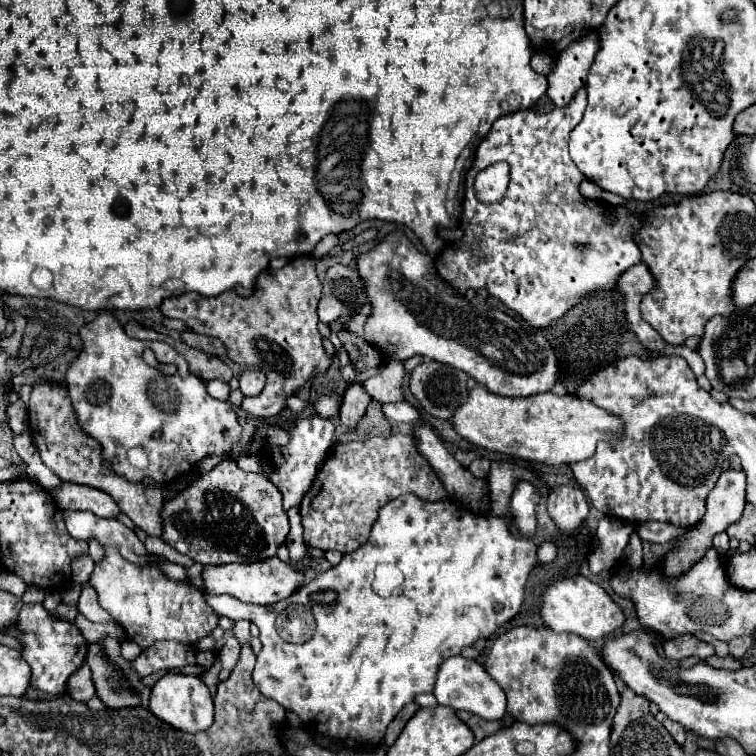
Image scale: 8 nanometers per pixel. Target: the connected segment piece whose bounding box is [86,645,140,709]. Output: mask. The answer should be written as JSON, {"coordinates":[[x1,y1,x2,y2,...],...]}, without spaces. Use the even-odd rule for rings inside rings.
{"coordinates":[[98,645,88,647,86,663,92,669,92,681,96,685,96,695,108,707,118,709,118,707,132,707,140,703,138,695,134,695,124,683,124,677,104,659,102,649]]}

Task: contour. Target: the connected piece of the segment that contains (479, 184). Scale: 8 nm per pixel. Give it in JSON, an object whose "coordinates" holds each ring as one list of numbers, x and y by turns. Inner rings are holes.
{"coordinates":[[491,165,478,173,476,177,476,197,482,203,494,203,504,196,509,184,509,167]]}

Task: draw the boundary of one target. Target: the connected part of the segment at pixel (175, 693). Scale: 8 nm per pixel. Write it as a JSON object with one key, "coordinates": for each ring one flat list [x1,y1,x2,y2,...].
{"coordinates":[[164,675,150,693,148,709,156,713,158,719,182,733,206,731,214,721,214,705,208,687,196,675]]}

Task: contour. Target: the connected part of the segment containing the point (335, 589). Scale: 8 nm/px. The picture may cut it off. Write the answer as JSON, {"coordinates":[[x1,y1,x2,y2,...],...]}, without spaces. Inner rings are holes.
{"coordinates":[[518,481,514,491,512,491,512,499,508,503,506,513,498,515,494,509,488,509,484,513,474,513,470,511,466,505,454,501,454,499,442,499,442,501,426,501,420,499,414,493,408,495,400,495,392,501,388,501,388,505,384,505,380,509,378,519,372,525,370,537,366,539,366,543,362,543,354,553,348,553,342,557,342,561,328,569,326,573,322,573,320,577,316,577,314,581,310,581,310,593,314,593,314,599,318,599,318,603,288,603,284,609,284,603,280,605,250,605,250,603,242,603,236,597,228,597,228,595,210,595,206,591,202,591,204,601,218,613,224,615,228,619,248,619,250,623,256,623,259,629,259,639,266,647,260,651,256,667,254,667,254,681,256,687,260,689,260,693,264,693,266,697,282,703,284,709,296,711,296,715,300,719,308,719,308,721,318,721,318,723,326,723,326,729,332,735,354,735,356,741,364,741,364,745,368,745,368,741,380,741,384,739,386,727,388,723,398,715,398,711,410,703,416,695,420,693,430,693,434,679,436,679,436,669,440,665,440,661,444,661,446,657,452,655,460,655,460,651,464,647,474,647,480,639,490,639,490,635,494,631,498,631,506,621,510,621,522,607,522,599,524,599,524,583,530,575,530,571,534,569,534,565,538,563,536,551,538,545,534,543,536,537,536,507,544,501,544,495,540,493,540,489,536,485,532,485,530,481],[510,527,516,527,520,533,514,533],[380,563,390,563,396,565,402,573,404,573,404,583,400,589,392,591,390,597,380,597,378,593,372,591,372,579,374,579,374,569],[278,615,292,615,292,629,278,629]]}

